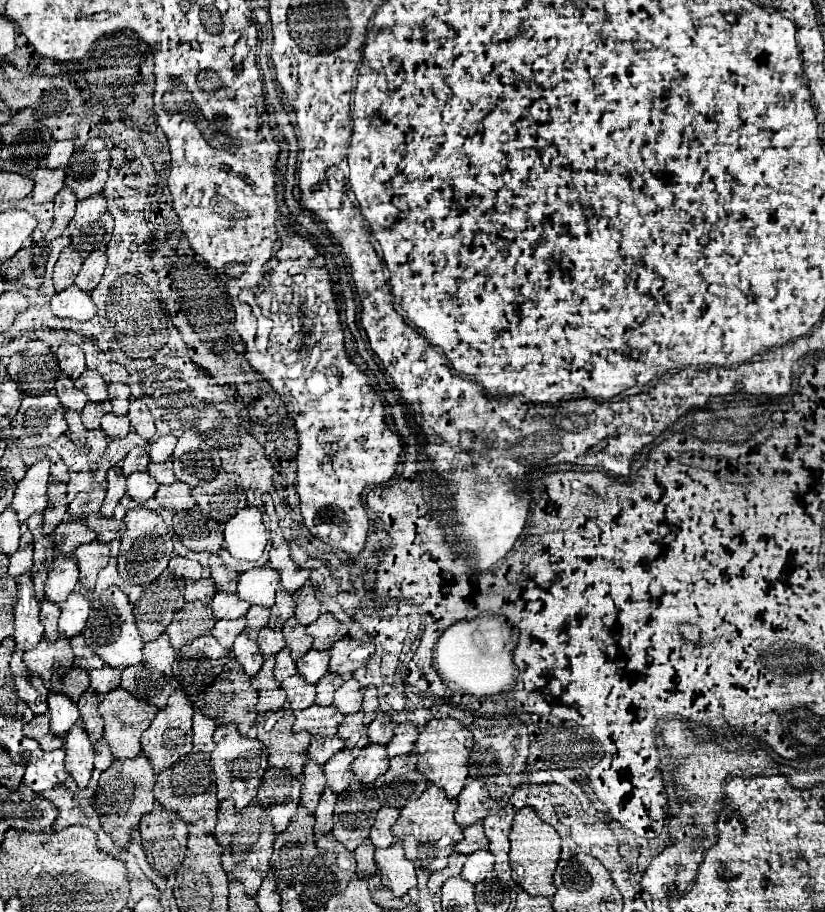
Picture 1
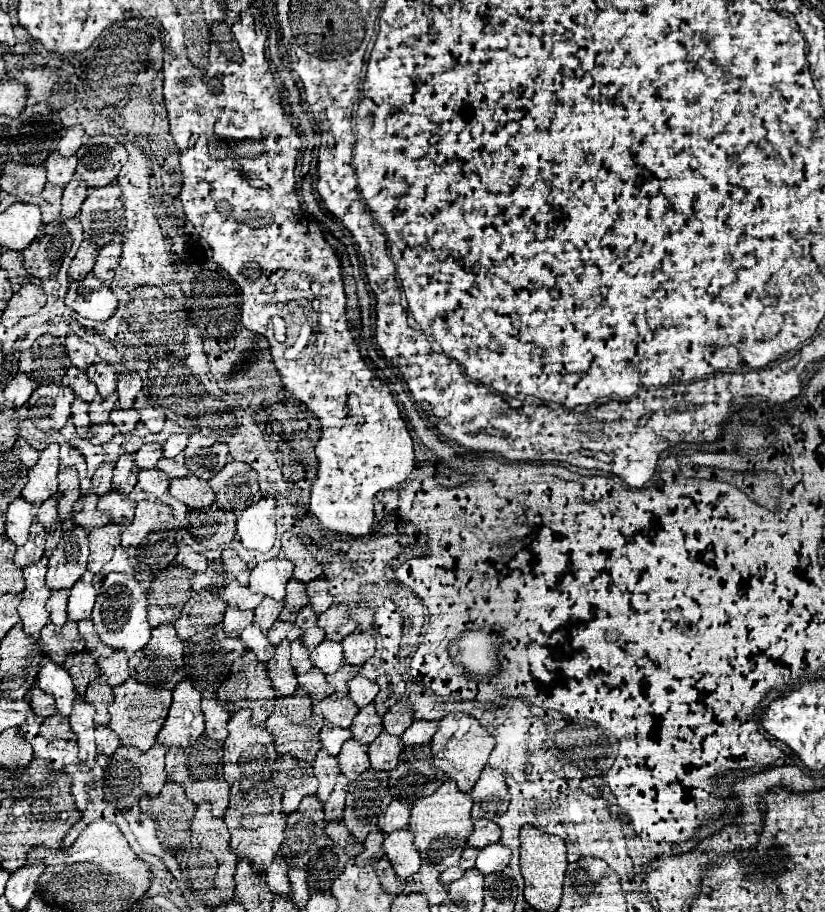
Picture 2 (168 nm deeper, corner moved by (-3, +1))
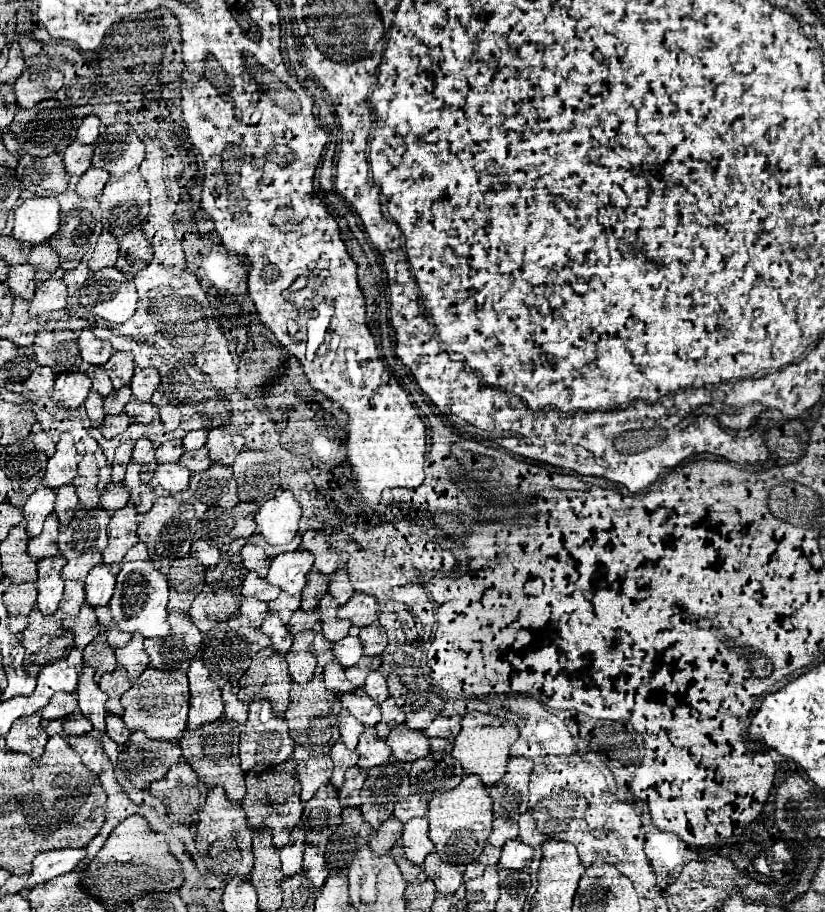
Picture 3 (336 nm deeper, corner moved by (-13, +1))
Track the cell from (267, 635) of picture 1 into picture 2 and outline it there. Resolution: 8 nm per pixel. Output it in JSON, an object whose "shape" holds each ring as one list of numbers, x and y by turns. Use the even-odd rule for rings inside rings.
{"shape":[[275,621,273,627,269,629,269,641,273,645,281,643,283,639,289,639,289,641,295,641,301,637,301,629,295,625,295,623,287,623,287,621]]}

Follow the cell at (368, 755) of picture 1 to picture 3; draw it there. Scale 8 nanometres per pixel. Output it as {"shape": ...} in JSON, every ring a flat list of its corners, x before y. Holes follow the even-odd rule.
{"shape":[[405,725,395,727,385,739,385,743,391,747,393,757,405,763,413,763,415,759,423,757,429,749,429,739,423,737,421,731,407,729]]}

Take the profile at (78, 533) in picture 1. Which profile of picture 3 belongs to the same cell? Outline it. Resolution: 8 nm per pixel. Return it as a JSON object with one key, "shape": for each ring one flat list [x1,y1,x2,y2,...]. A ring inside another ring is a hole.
{"shape":[[101,479,101,481,99,481,99,493,101,493,99,505,101,505,105,511,123,509,123,507,127,505,127,501,129,501,127,489,123,489,123,485,111,483,109,479]]}

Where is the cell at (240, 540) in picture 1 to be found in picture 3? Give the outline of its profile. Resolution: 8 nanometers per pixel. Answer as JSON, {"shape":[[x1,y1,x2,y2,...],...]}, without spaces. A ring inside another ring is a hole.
{"shape":[[279,491,255,515,257,533,273,547,287,545,299,529,301,507,291,491]]}

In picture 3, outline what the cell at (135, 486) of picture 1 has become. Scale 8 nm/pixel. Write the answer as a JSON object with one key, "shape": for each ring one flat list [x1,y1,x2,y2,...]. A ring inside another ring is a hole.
{"shape":[[167,463,167,465,157,465,155,469,155,481,169,493,177,495,183,489,187,489,191,479,191,471,187,467,181,467,177,463]]}

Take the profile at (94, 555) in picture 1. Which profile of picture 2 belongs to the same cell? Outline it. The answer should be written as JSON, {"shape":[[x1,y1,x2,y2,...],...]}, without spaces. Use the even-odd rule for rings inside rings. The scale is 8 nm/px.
{"shape":[[107,523,105,527,93,529,89,533,89,539,91,539,91,553,89,553,87,569,99,573,103,565,111,561,115,547,121,543,121,529,113,523]]}

